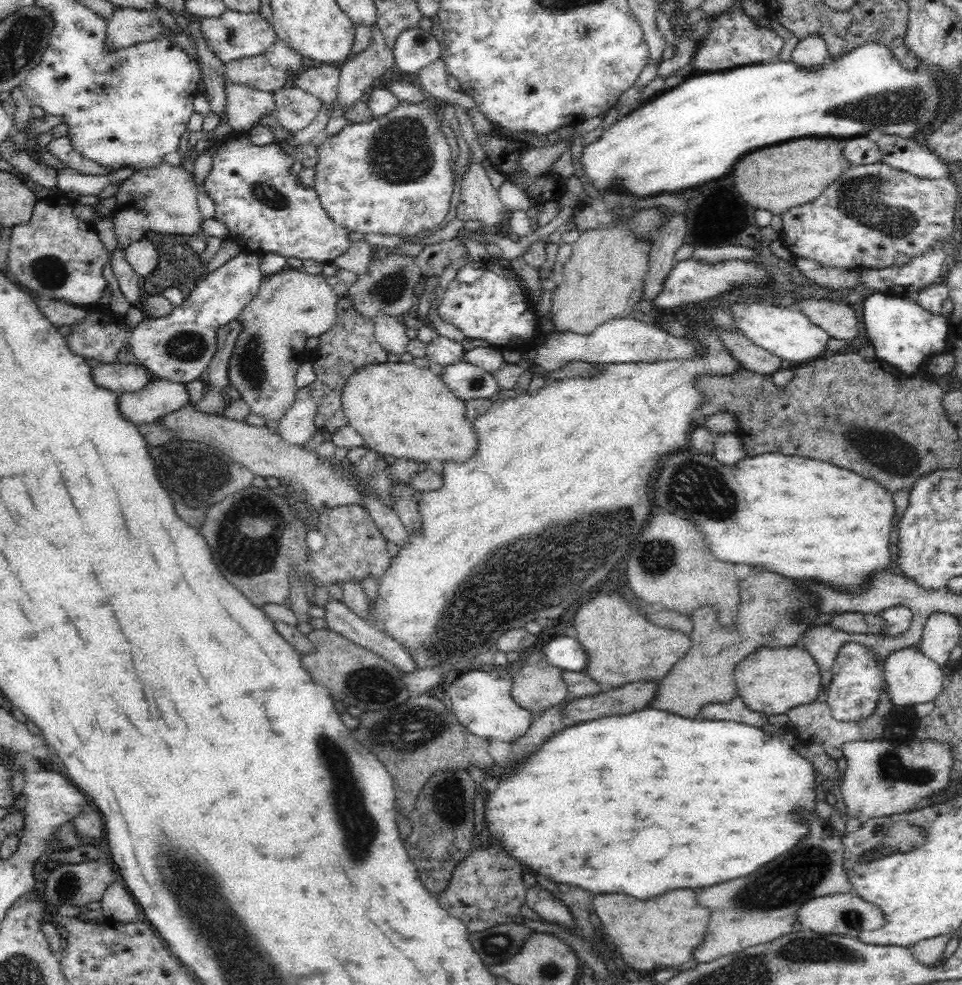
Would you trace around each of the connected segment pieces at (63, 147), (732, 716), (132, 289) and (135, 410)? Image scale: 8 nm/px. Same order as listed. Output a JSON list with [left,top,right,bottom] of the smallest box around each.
[[46,138,113,174],[700,696,770,730],[111,247,142,307],[118,380,190,426]]

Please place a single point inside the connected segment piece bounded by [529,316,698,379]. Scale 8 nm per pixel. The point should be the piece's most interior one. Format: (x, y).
(623, 340)

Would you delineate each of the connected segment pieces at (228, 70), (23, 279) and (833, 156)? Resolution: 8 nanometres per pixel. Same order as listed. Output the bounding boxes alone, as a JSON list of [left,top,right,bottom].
[[225,53,288,93],[7,198,108,306],[734,138,850,215]]

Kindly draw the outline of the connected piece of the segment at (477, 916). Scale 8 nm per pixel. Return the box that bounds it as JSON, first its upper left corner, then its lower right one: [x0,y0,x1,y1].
[436,848,526,932]

